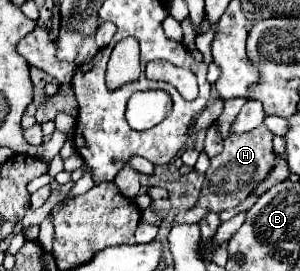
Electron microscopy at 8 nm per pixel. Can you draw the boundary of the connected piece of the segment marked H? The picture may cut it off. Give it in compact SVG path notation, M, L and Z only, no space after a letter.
M259 125L257 129L253 129L251 133L245 133L245 135L235 135L229 131L229 135L225 137L225 149L211 159L211 167L205 173L205 181L203 181L195 207L191 207L187 211L179 211L173 217L171 227L181 225L181 223L199 223L211 211L223 213L223 211L235 209L251 193L251 189L259 181L265 179L265 175L273 167L275 157L273 157L271 139L273 139L273 135L269 133L269 129L265 125Z

